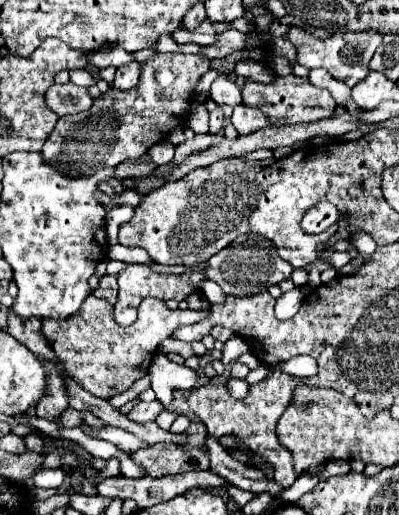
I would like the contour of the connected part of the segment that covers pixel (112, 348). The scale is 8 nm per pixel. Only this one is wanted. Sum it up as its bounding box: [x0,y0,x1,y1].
[43,295,211,397]

